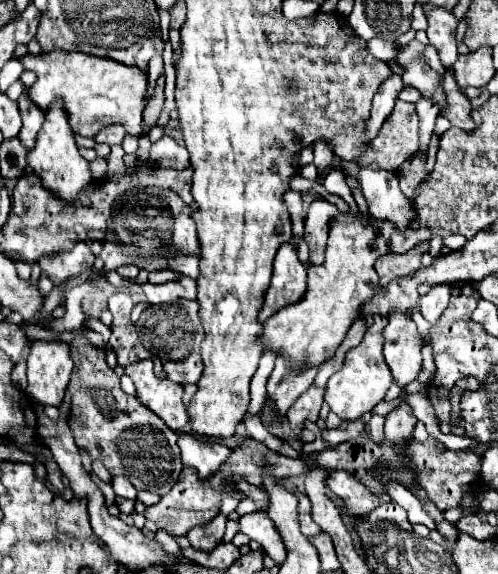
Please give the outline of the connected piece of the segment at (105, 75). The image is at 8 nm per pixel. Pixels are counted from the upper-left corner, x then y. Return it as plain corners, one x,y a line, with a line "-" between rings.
51,51
19,59
25,70
33,71
37,81
29,87
29,99
43,111
57,99
63,101
73,133
95,137
103,127
121,123
131,135
141,135
143,97
147,89
147,73
113,59
95,57
79,51

